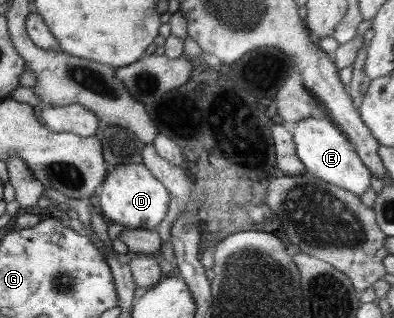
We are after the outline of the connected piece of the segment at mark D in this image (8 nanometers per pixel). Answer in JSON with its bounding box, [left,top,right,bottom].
[100,163,172,230]

